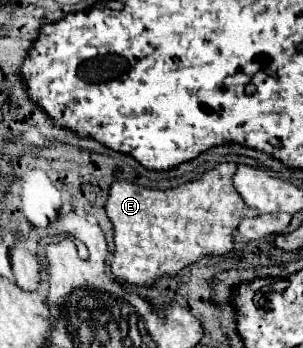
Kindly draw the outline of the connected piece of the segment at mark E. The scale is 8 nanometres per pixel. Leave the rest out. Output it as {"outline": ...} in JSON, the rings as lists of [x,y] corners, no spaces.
{"outline":[[[219,163],[205,171],[199,179],[173,189],[151,189],[133,181],[113,181],[107,197],[107,217],[113,223],[115,253],[111,253],[111,273],[133,285],[151,285],[161,275],[175,275],[183,267],[199,261],[203,255],[225,255],[233,247],[233,229],[239,225],[239,217],[257,215],[257,209],[247,207],[239,191],[233,187],[235,163]]]}

